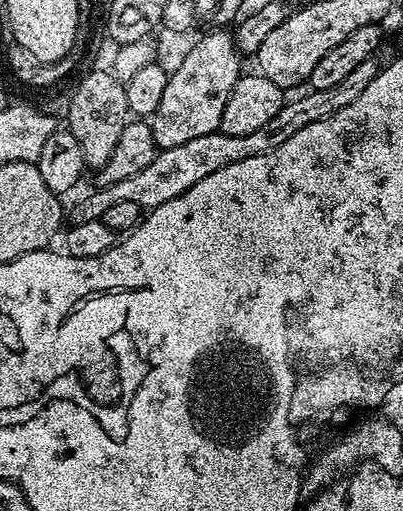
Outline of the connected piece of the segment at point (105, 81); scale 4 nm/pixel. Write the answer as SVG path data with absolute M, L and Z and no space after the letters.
M99 69L80 79L79 86L67 105L65 125L71 130L73 139L81 143L83 163L88 170L97 171L102 165L109 163L109 155L113 155L113 147L117 147L117 139L121 139L121 131L125 131L132 116L124 86L124 82L115 78L114 72L107 70L106 73Z

